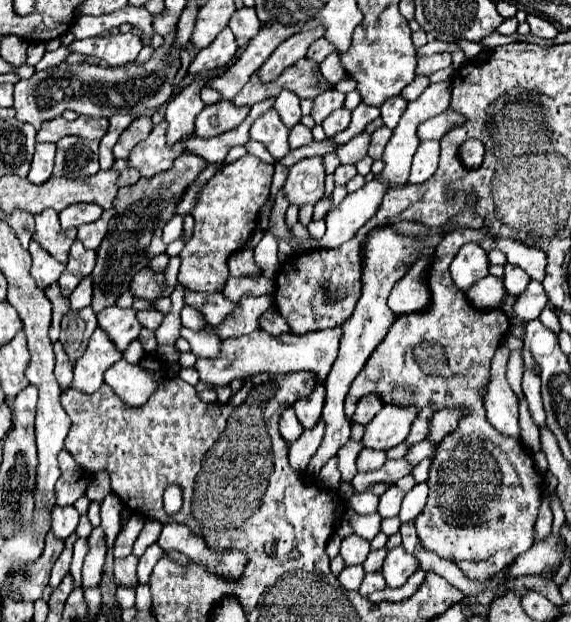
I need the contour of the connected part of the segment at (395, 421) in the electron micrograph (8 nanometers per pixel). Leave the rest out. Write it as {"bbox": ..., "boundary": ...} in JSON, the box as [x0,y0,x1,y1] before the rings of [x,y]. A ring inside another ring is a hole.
{"bbox":[361,406,417,450],"boundary":[[[383,406],[365,426],[361,446],[369,450],[389,450],[407,438],[407,428],[417,418],[415,406]]]}

